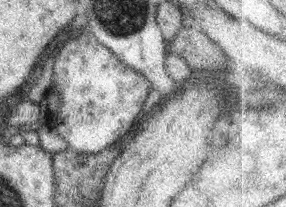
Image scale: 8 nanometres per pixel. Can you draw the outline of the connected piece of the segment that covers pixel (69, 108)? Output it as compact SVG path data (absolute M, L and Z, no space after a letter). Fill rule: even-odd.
M83 30L76 33L74 39L68 39L64 47L52 58L54 61L52 73L52 92L59 95L60 105L58 112L51 117L50 126L68 142L68 149L82 154L95 154L108 149L112 144L124 138L124 134L132 129L132 123L142 119L143 105L146 97L153 88L152 82L144 75L137 73L125 65L110 48L102 45L90 33Z

